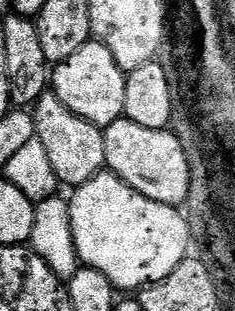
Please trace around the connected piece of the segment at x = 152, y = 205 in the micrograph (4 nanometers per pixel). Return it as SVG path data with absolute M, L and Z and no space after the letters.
M100 172L88 179L88 183L77 186L73 193L74 197L69 198L70 222L78 260L85 268L100 271L100 275L107 277L115 290L141 291L148 285L163 281L191 252L192 234L185 216L175 206L156 203L140 195L140 191L128 187L128 183L121 181L115 173Z

